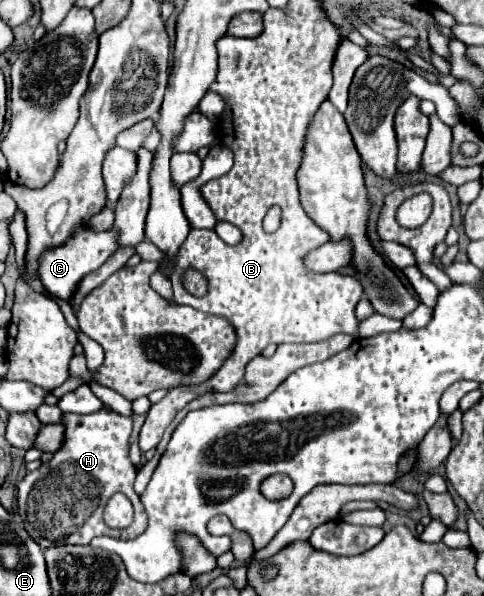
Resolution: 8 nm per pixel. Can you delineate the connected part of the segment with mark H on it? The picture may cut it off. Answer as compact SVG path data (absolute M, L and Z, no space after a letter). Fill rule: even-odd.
M103 406L93 414L67 412L63 414L61 424L65 426L65 436L59 452L37 470L27 472L27 476L17 484L17 498L27 498L29 536L41 548L89 544L95 536L111 536L119 540L137 538L147 528L147 512L133 490L137 468L129 460L131 418ZM115 492L123 492L135 508L133 524L123 530L109 528L103 522L103 508Z

